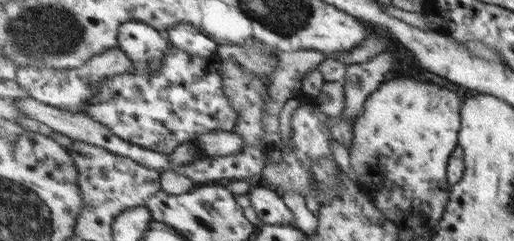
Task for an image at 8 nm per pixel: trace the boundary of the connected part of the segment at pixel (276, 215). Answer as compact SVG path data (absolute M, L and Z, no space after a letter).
M253 187L248 191L251 206L260 224L296 224L294 212L283 202L281 193L274 188Z

